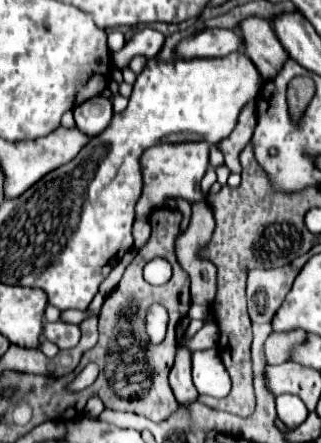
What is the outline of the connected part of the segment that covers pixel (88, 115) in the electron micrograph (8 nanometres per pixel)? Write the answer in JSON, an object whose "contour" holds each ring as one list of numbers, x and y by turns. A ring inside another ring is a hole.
{"contour":[[97,97,97,101,85,101,75,111,77,129,89,137,103,133,113,119,113,103,107,97]]}

